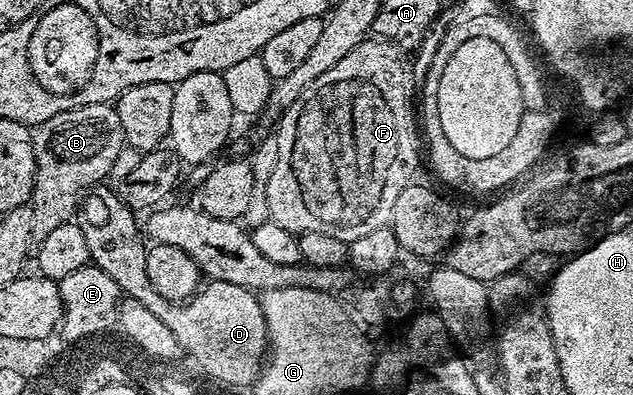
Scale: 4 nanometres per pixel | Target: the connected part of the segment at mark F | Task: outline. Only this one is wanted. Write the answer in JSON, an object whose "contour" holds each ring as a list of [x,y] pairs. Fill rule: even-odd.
{"contour":[[[366,39],[360,41],[331,71],[323,71],[315,83],[311,83],[291,103],[291,107],[281,114],[276,122],[275,136],[279,147],[279,159],[275,159],[275,171],[271,171],[271,179],[264,182],[263,196],[265,205],[269,209],[269,216],[279,227],[287,227],[287,231],[298,235],[303,233],[322,233],[331,235],[343,242],[359,239],[359,235],[368,235],[370,231],[379,231],[392,222],[395,199],[399,199],[399,191],[403,191],[414,180],[417,173],[417,152],[422,152],[423,145],[419,140],[419,121],[415,116],[415,84],[412,77],[411,57],[406,50],[395,44],[394,41],[384,39]]]}

